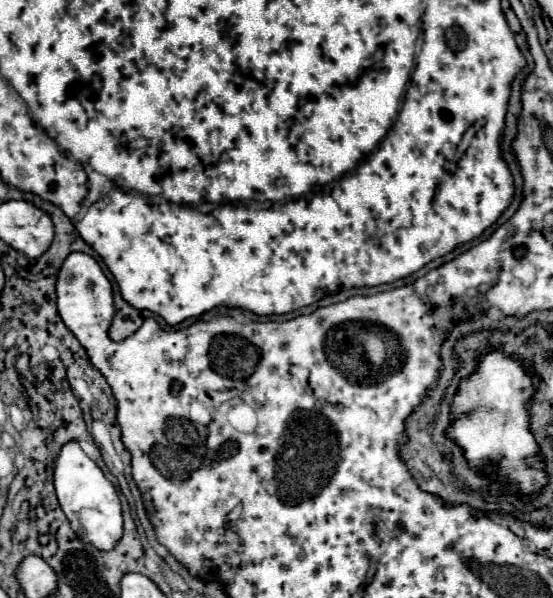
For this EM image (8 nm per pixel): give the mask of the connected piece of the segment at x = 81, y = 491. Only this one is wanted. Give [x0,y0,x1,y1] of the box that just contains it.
[54,441,122,551]

